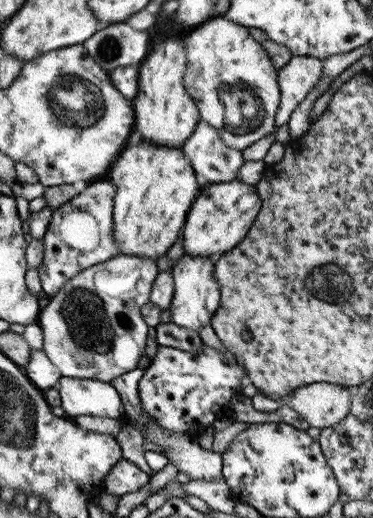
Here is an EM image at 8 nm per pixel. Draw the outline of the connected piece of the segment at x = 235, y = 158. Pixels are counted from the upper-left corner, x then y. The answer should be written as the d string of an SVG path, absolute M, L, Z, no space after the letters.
M201 120L182 148L201 189L210 184L236 180L244 163L243 154L229 148L220 139L220 133Z

